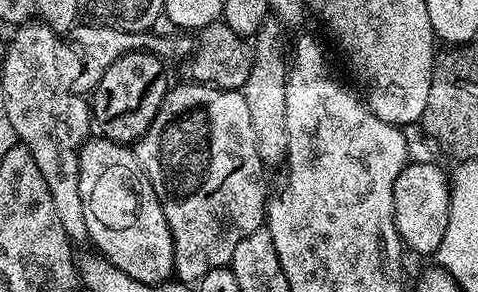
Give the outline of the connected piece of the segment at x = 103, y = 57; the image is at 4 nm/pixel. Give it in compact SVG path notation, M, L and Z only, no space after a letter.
M82 22L71 28L68 33L69 39L74 39L74 44L78 47L78 56L82 59L82 65L74 76L74 84L72 83L73 91L79 94L93 93L100 78L104 78L104 70L108 70L108 66L112 66L112 62L116 62L116 58L120 58L123 54L151 52L153 56L159 56L163 62L170 65L177 60L186 62L195 53L196 40L189 31L182 30L174 34L178 36L157 36L156 33L154 30L121 32L118 28L93 22Z

